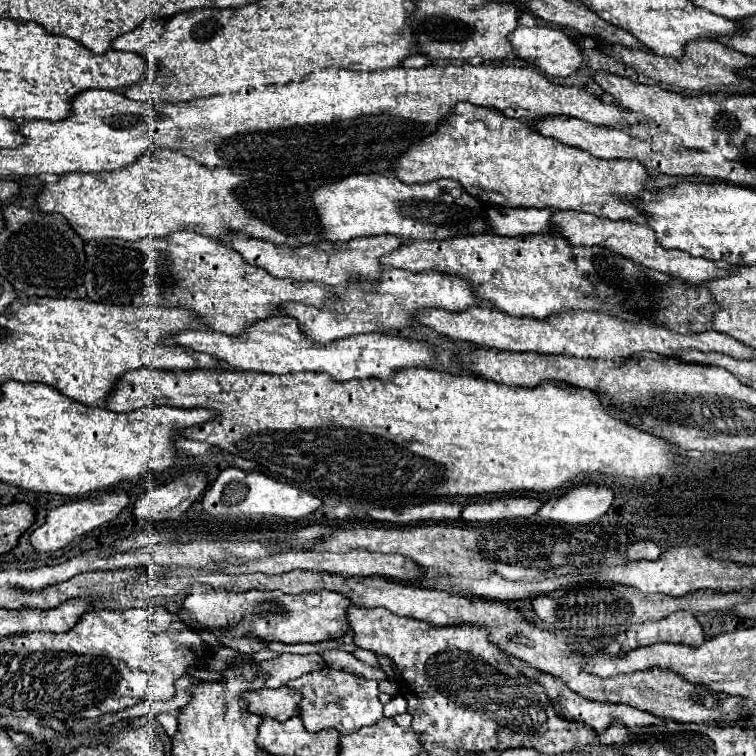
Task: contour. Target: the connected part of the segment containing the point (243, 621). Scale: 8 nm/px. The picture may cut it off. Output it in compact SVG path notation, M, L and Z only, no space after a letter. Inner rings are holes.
M191 584L191 592L183 598L181 608L177 610L179 620L195 632L211 632L217 638L221 636L247 636L255 634L267 642L281 644L299 644L299 642L323 642L331 638L341 638L349 624L345 620L345 610L351 602L345 596L339 596L331 590L319 592L301 592L301 594L283 594L283 592L227 592L215 590L207 584Z

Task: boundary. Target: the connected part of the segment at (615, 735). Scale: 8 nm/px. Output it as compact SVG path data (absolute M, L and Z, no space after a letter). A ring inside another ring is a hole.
M613 724L611 730L607 730L607 734L603 736L595 736L593 734L593 742L597 744L623 744L623 740L631 740L631 736L627 736L627 730L623 728L623 724Z

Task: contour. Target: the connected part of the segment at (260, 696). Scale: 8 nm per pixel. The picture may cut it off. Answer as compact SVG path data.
M281 686L281 688L261 688L243 692L243 700L249 706L249 712L259 716L269 716L275 720L287 720L297 714L297 704L301 700L299 692Z

